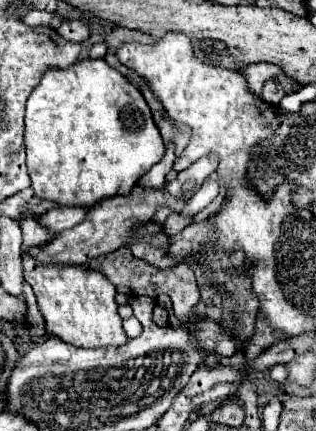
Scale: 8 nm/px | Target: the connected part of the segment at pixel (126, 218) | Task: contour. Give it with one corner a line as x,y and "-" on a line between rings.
134,187
130,195
116,195
116,197
96,203
94,207
90,207
86,211
86,217
82,223
54,235
48,243
32,247
28,251
42,265
86,265
90,259
94,259
98,255
106,255
106,253
120,249
128,241
126,237
130,235
130,229
136,223
148,223
160,205
166,205
174,213
178,213
186,205
186,201
170,197
164,189
162,191
144,191
142,187

